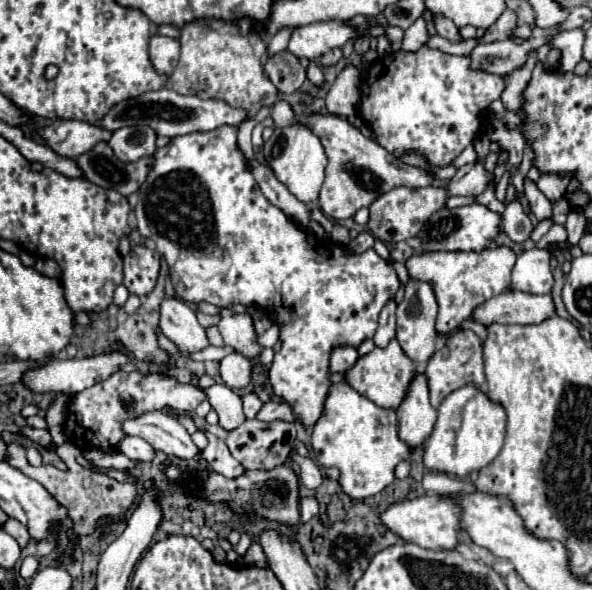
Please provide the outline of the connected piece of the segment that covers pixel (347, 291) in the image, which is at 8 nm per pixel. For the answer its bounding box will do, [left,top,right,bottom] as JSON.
[135,126,401,428]

